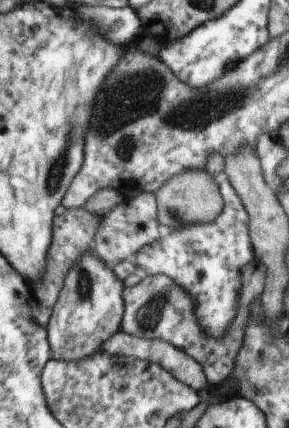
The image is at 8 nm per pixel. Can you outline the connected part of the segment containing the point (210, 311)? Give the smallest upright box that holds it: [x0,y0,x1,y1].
[134,177,255,342]

